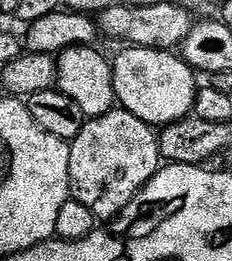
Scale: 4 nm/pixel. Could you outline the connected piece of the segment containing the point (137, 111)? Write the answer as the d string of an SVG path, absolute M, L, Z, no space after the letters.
M123 47L113 57L113 87L116 102L137 119L152 127L172 125L192 116L197 92L197 74L183 62L182 56L166 49Z

